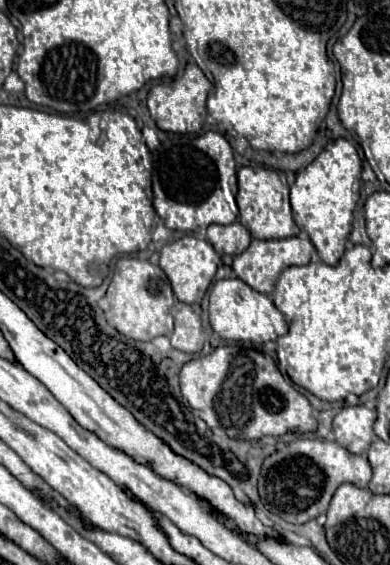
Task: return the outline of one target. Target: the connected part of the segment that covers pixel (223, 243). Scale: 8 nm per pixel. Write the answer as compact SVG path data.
M241 222L233 224L211 224L207 228L207 240L213 244L217 254L239 254L251 244L251 234Z

